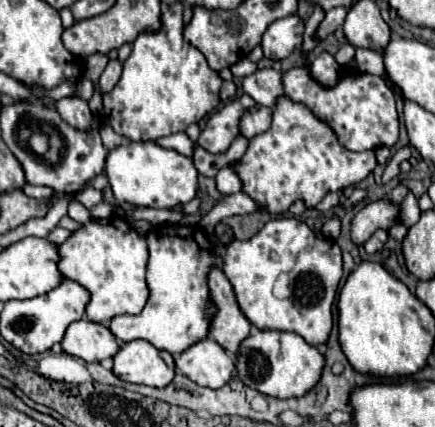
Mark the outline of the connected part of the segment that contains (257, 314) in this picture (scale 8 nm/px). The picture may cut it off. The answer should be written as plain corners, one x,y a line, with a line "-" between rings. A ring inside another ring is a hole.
275,218
269,220
261,232
257,232
251,240
233,240
223,250
223,272
235,288
237,302
249,322
259,330
279,330
279,332
297,332
307,344
319,346
329,340
333,328
333,302
339,290
339,282
343,276
343,258
341,248
335,240
323,240
313,234
313,230
297,220
297,218
-
281,274
289,274
293,294
289,298
275,298
273,286

